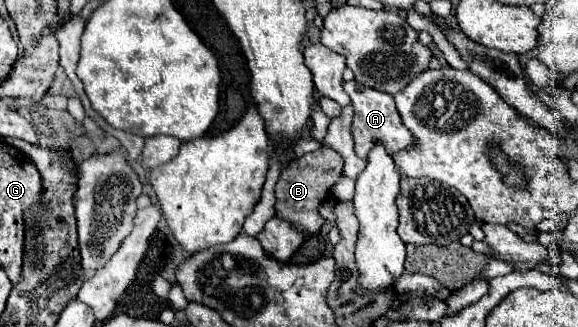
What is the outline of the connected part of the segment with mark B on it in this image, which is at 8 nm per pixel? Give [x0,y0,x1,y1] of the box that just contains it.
[275,147,343,233]

